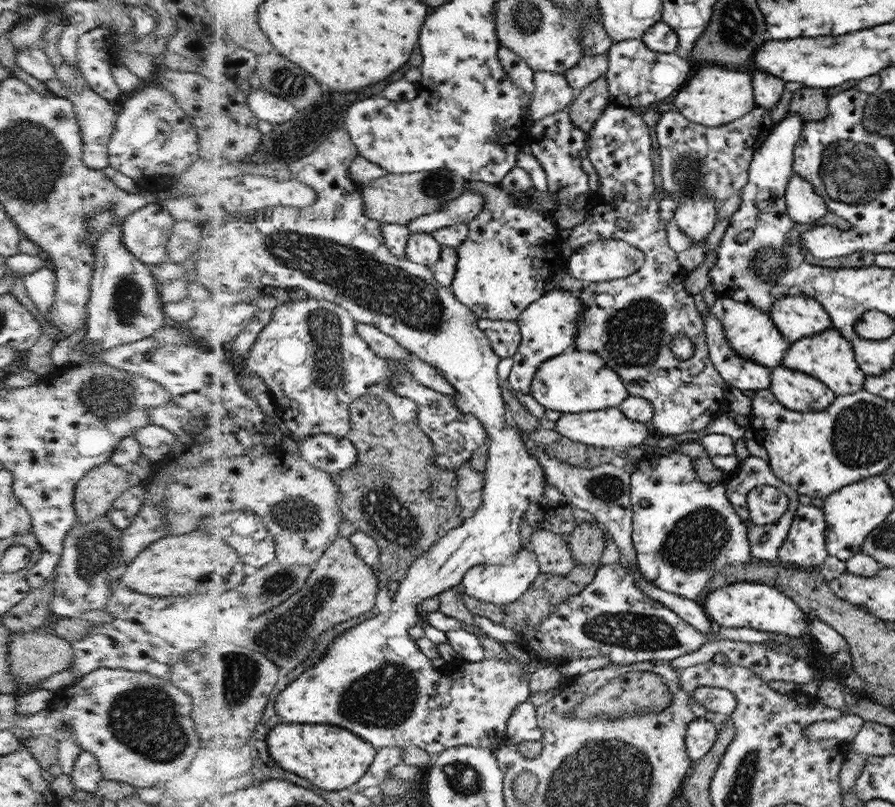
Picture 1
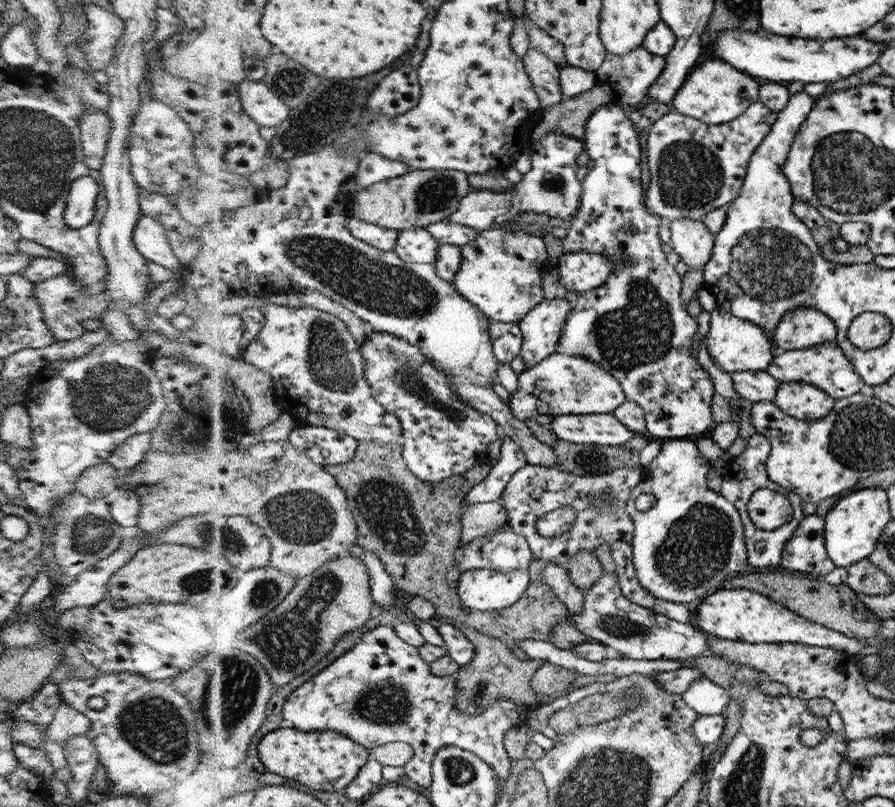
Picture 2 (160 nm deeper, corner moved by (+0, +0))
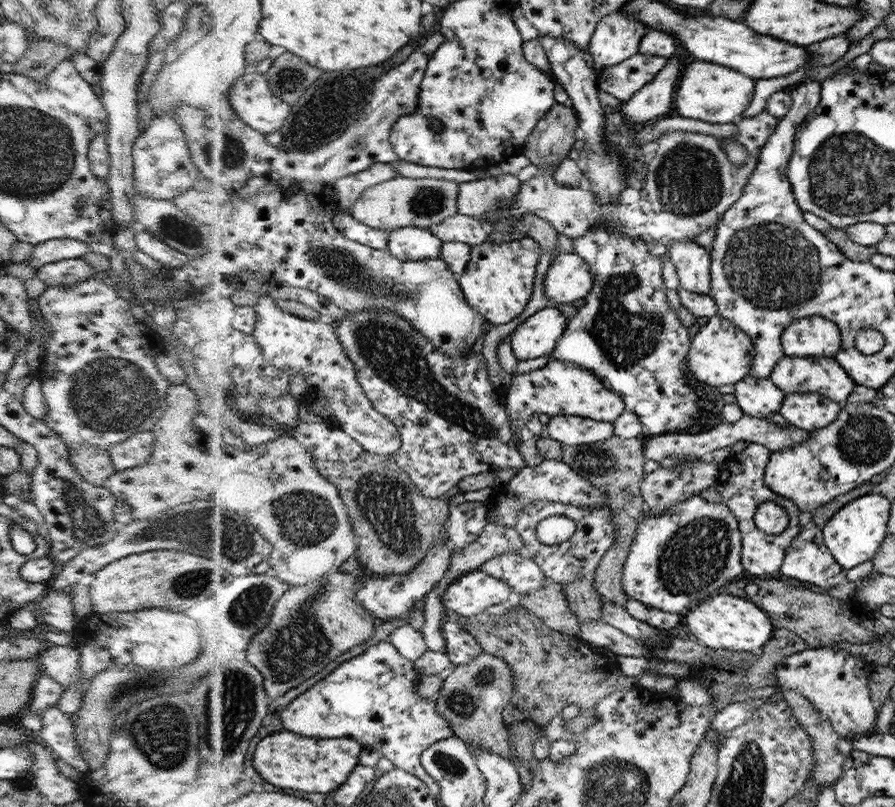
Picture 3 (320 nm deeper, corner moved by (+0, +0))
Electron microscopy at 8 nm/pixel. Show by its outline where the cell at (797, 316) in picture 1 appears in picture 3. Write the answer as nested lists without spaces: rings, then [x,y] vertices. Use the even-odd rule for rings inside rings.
[[[807,316],[792,322],[783,332],[782,343],[788,357],[836,357],[843,342],[842,331],[831,319]]]

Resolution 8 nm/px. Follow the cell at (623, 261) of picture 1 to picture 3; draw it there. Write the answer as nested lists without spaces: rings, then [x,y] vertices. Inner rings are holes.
[[[576,253],[556,254],[544,278],[544,294],[552,304],[571,304],[594,286],[590,264]]]

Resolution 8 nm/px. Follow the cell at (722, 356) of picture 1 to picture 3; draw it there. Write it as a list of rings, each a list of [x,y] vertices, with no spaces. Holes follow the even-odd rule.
[[[750,373],[734,386],[738,406],[744,414],[754,418],[762,419],[779,412],[786,396],[770,377],[752,376]]]

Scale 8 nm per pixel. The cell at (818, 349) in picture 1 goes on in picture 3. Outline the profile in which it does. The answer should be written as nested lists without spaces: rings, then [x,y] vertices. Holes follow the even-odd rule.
[[[784,356],[771,373],[770,379],[784,391],[786,396],[795,392],[812,392],[841,404],[844,404],[854,392],[856,383],[851,375],[836,363],[835,359],[826,357]]]

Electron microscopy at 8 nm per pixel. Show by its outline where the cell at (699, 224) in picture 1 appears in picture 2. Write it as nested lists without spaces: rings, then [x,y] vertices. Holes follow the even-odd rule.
[[[676,219],[670,224],[673,251],[688,268],[700,268],[711,260],[715,234],[702,221]]]

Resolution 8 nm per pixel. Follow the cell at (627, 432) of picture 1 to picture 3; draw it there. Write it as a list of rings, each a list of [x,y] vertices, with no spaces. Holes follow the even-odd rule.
[[[558,415],[550,417],[545,433],[562,445],[576,446],[606,441],[615,435],[615,427],[612,422]]]

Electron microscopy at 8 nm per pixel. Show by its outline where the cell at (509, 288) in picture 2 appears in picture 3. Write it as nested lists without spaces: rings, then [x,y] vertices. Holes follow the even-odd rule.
[[[528,239],[512,241],[508,250],[502,250],[502,244],[484,241],[471,247],[471,257],[465,271],[458,275],[460,286],[467,301],[483,314],[488,323],[506,324],[514,320],[518,314],[526,310],[526,304],[532,298],[532,284],[536,276],[536,264],[540,258],[540,250],[528,242]]]

